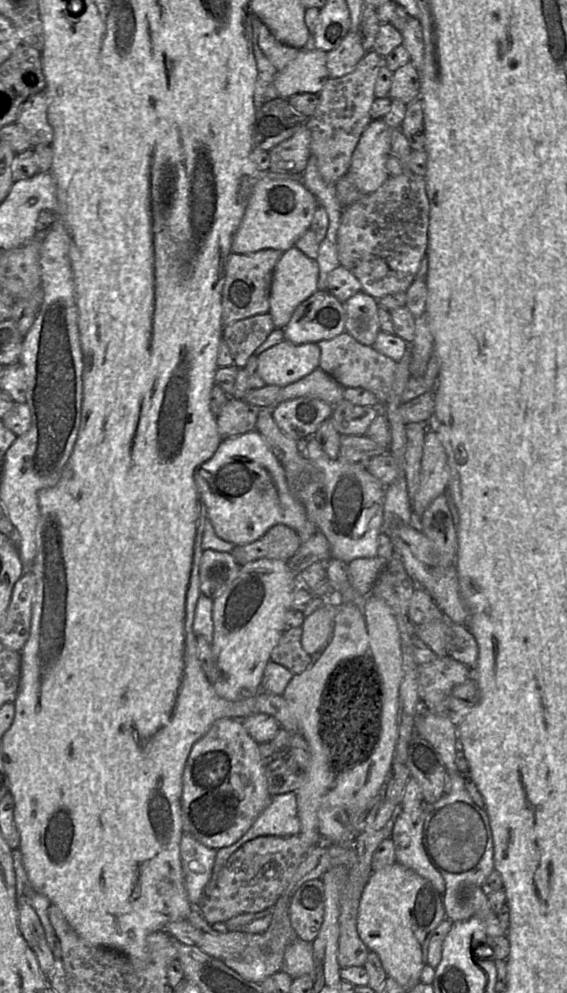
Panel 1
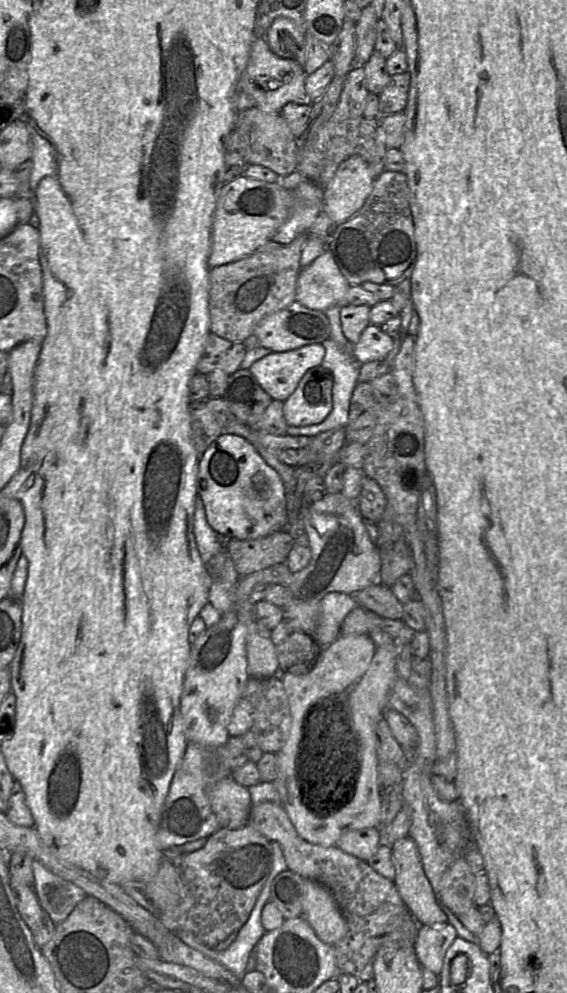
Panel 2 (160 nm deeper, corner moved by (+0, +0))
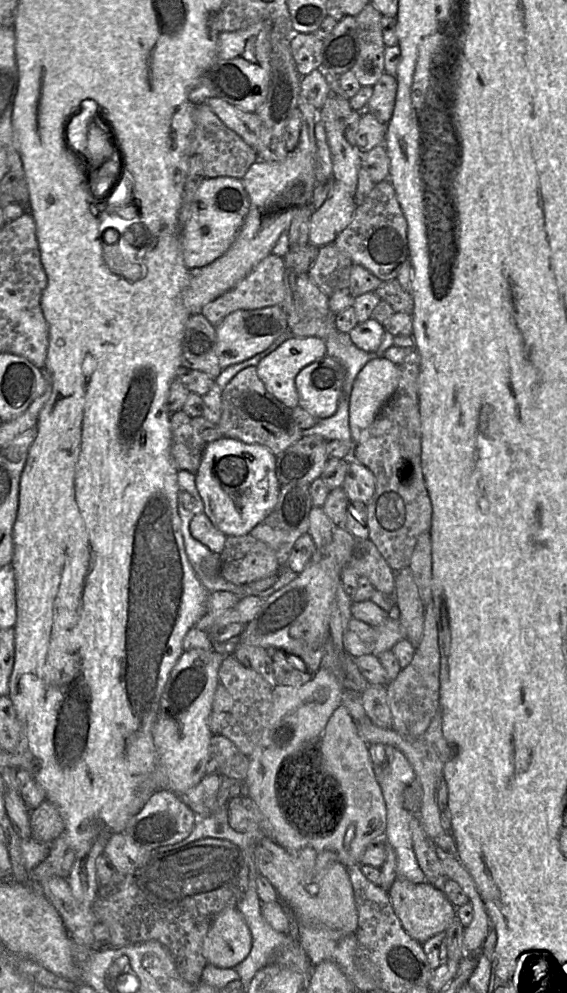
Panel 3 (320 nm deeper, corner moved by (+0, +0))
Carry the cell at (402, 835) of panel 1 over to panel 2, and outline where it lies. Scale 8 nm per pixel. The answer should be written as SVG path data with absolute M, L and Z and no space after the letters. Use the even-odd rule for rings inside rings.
M409 836L396 841L391 846L395 866L394 884L396 889L419 926L438 927L448 922L433 888L424 873L416 843Z

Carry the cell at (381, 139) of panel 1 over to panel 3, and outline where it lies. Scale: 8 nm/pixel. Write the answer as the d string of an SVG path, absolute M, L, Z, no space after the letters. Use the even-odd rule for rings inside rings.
M333 181L326 200L309 218L309 243L318 248L334 243L353 219L356 208L354 194L343 184Z

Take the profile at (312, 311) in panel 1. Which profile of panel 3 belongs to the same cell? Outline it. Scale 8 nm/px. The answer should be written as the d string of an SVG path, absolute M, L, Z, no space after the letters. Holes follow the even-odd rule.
M281 305L255 310L236 310L227 315L216 331L216 353L222 369L265 351L280 335L289 331L287 315Z

